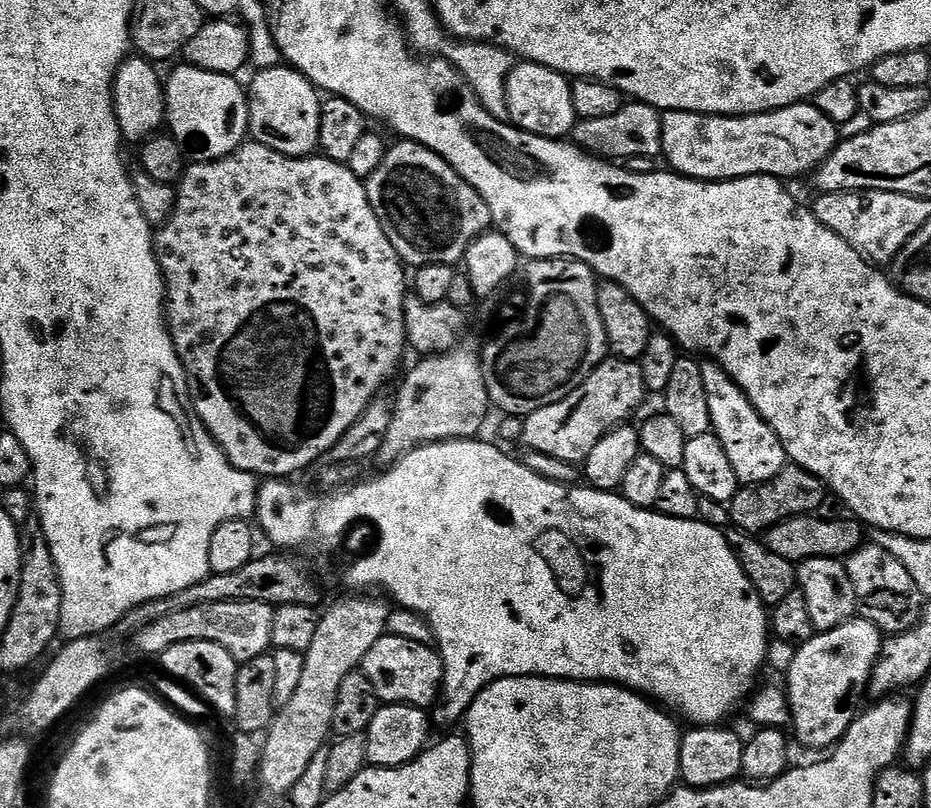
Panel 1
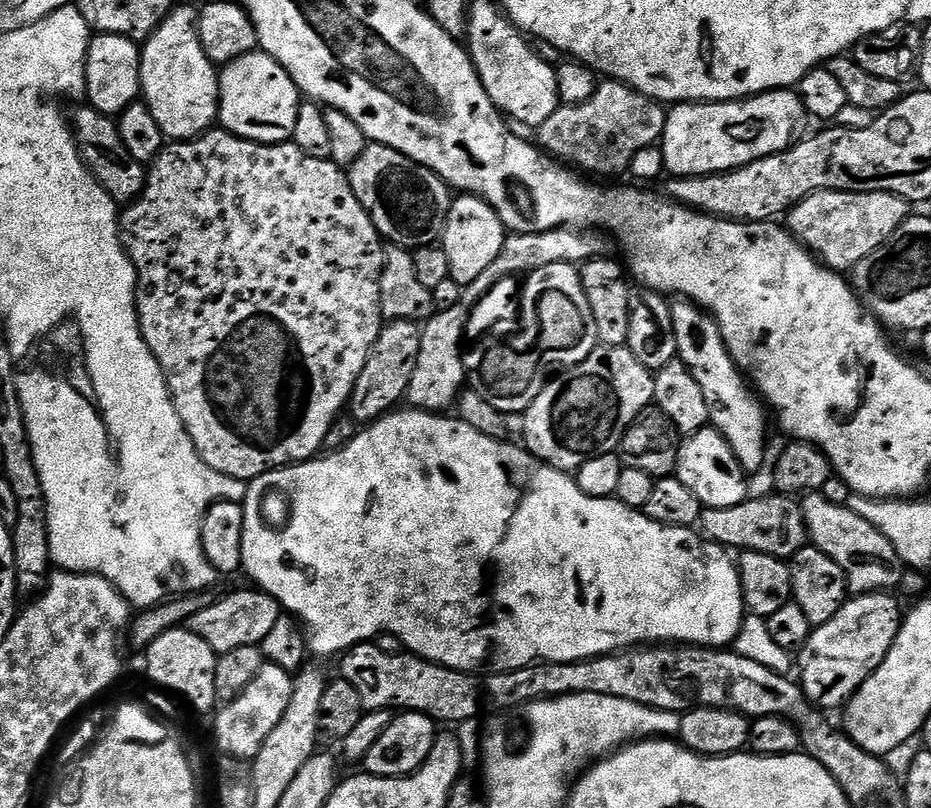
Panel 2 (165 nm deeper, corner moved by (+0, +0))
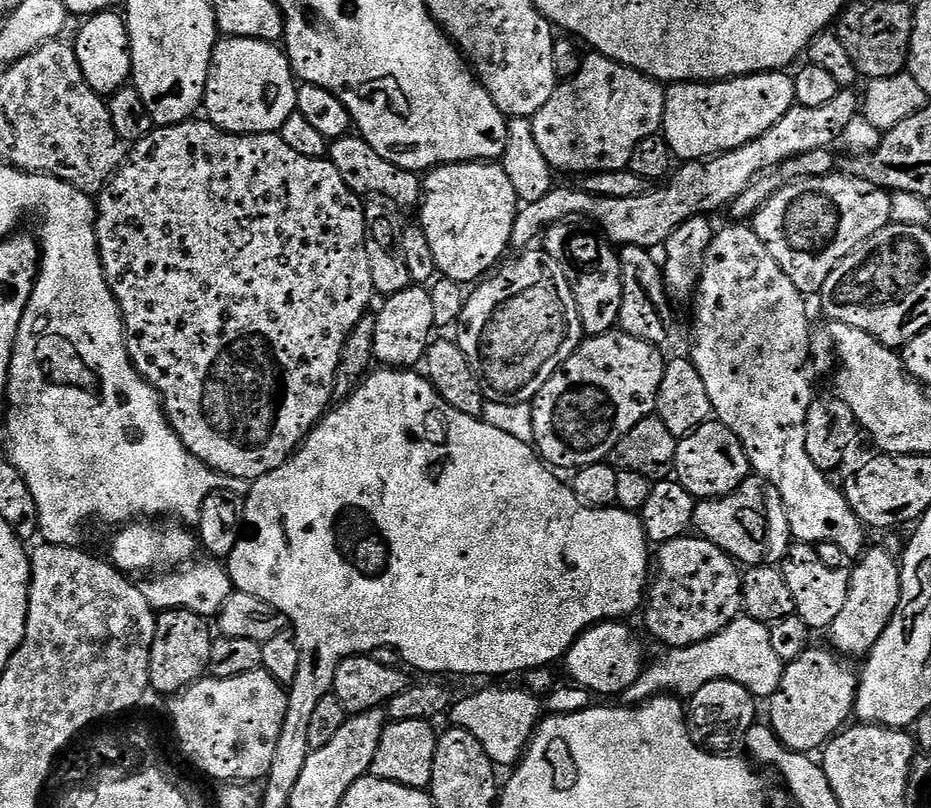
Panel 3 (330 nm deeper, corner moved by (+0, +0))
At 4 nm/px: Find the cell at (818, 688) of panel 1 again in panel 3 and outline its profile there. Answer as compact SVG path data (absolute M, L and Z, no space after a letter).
M869 547L859 557L860 565L856 569L854 567L851 569L848 578L850 590L846 594L846 606L842 606L838 618L834 618L834 622L826 629L826 636L829 640L827 643L844 658L852 658L848 656L867 657L872 647L878 642L878 638L882 638L886 626L890 626L890 618L894 618L900 605L900 566L897 557L892 557L884 548L871 548Z

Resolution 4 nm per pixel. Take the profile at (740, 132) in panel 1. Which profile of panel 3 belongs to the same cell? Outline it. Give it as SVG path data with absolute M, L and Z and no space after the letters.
M787 71L759 72L719 82L667 85L662 135L677 161L706 160L756 140L796 104L794 82Z

